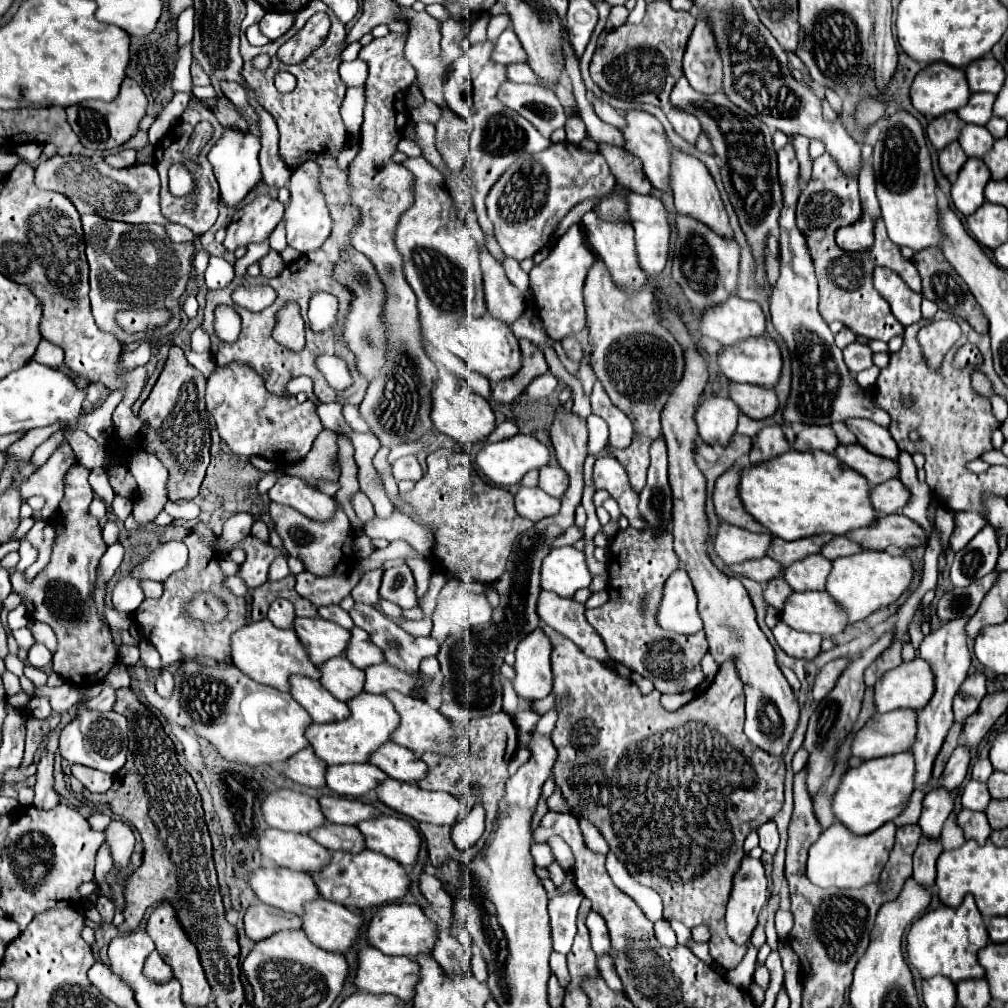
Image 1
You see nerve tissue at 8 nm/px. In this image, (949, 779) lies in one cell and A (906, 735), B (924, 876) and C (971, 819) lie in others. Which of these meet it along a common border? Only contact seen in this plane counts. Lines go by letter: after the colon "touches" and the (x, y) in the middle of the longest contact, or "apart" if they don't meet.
A: apart
B: apart
C: apart

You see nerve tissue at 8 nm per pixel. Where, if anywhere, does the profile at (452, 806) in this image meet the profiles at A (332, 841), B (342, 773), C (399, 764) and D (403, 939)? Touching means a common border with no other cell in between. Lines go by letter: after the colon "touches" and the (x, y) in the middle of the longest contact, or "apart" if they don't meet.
A: apart
B: touches (379, 784)
C: touches (401, 780)
D: apart

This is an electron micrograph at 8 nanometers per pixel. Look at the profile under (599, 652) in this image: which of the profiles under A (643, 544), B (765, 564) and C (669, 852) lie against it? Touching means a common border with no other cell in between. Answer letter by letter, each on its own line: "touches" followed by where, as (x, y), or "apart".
A: touches (599, 635)
B: apart
C: touches (576, 645)

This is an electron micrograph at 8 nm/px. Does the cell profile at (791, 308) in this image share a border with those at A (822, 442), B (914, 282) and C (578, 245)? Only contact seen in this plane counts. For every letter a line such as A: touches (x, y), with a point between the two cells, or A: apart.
A: touches (816, 425)
B: touches (811, 258)
C: apart

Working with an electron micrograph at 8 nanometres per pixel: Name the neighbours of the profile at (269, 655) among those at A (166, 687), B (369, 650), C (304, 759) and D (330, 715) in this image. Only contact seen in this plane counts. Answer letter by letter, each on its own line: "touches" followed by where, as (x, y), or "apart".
A: apart
B: apart
C: apart
D: touches (302, 676)

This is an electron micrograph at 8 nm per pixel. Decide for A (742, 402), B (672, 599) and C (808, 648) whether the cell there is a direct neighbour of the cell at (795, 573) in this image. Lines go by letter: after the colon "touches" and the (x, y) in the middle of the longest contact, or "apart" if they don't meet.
A: apart
B: apart
C: apart

